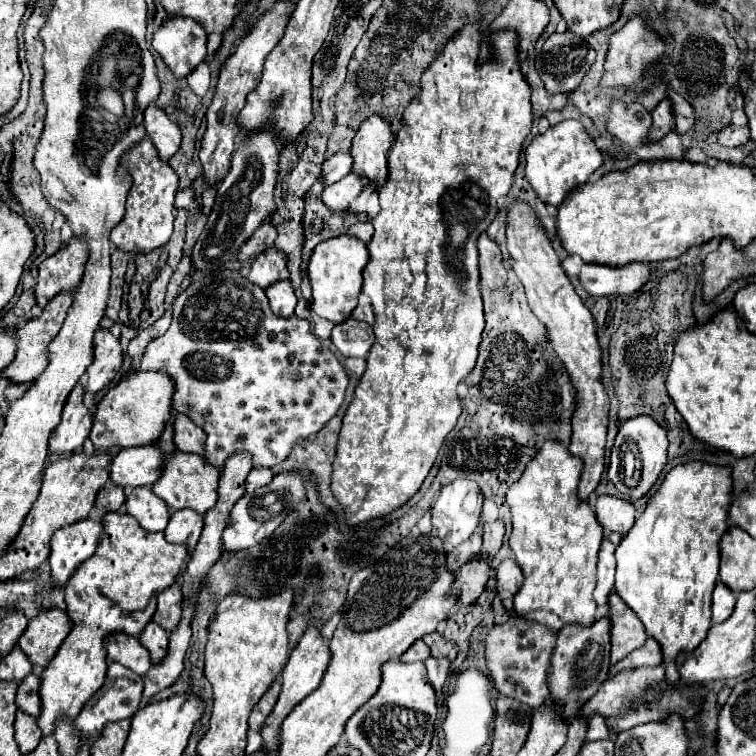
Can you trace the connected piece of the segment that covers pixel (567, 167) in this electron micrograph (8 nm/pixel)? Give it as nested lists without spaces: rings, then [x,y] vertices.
[[[565,120],[557,126],[551,126],[545,134],[533,138],[525,150],[525,160],[527,160],[525,176],[527,176],[529,184],[533,186],[533,190],[537,192],[537,196],[545,204],[559,206],[563,202],[563,198],[575,186],[587,182],[595,174],[595,170],[601,168],[603,154],[595,146],[591,136],[585,132],[581,122]]]

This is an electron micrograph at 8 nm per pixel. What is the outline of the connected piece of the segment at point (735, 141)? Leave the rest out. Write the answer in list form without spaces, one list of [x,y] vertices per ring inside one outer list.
[[[729,124],[729,126],[725,126],[717,134],[717,140],[719,140],[721,146],[741,146],[741,144],[747,144],[749,142],[749,126]]]

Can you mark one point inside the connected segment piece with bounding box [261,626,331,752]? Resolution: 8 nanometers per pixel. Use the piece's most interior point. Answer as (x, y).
(309, 659)

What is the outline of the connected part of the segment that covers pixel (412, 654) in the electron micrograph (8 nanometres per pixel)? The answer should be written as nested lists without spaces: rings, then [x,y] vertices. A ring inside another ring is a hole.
[[[417,640],[409,650],[405,650],[405,652],[399,656],[401,662],[413,662],[413,660],[425,662],[427,658],[429,658],[429,648],[425,646],[423,640]]]

